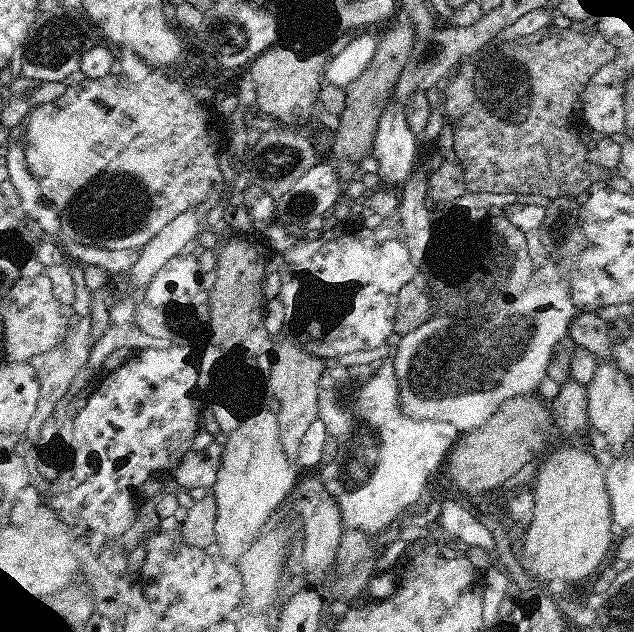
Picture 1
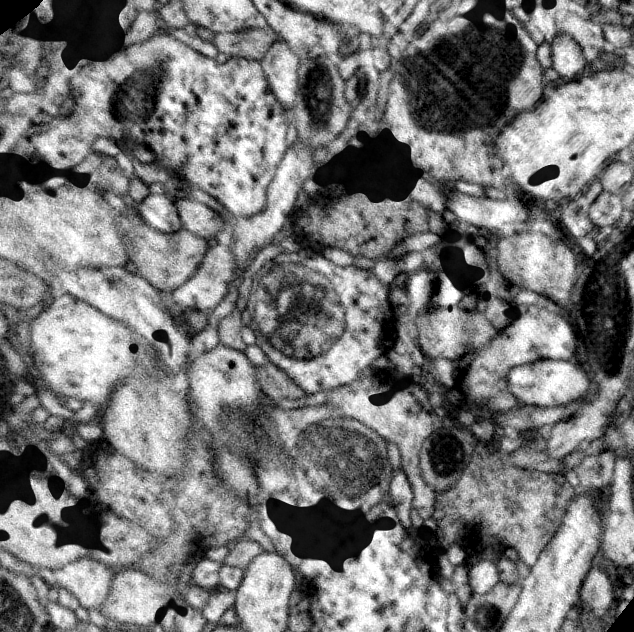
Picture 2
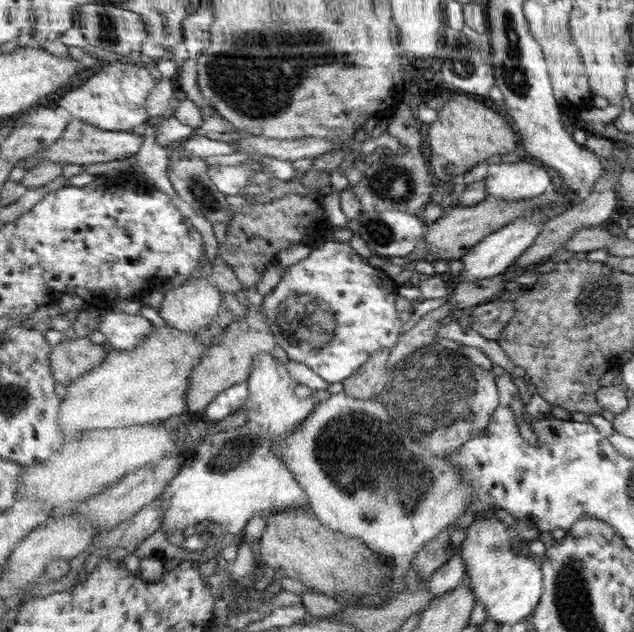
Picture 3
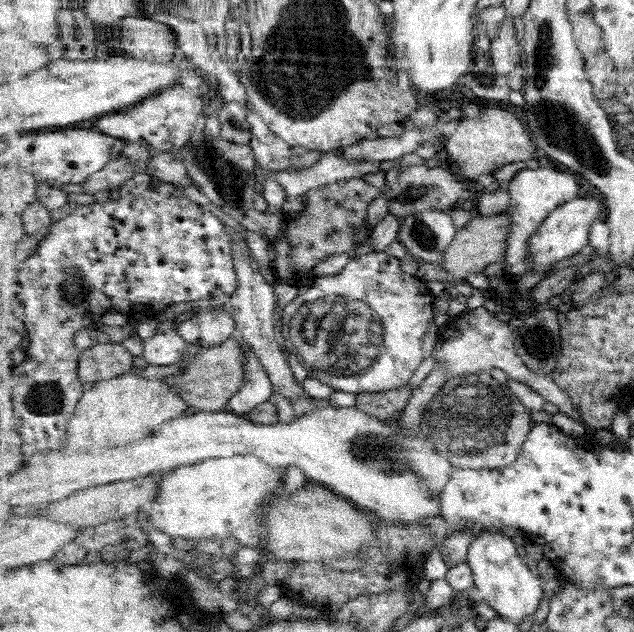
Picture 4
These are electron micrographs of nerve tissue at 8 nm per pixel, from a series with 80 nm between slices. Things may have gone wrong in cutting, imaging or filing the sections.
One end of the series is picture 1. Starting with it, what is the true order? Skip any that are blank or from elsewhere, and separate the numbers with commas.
1, 3, 4, 2

